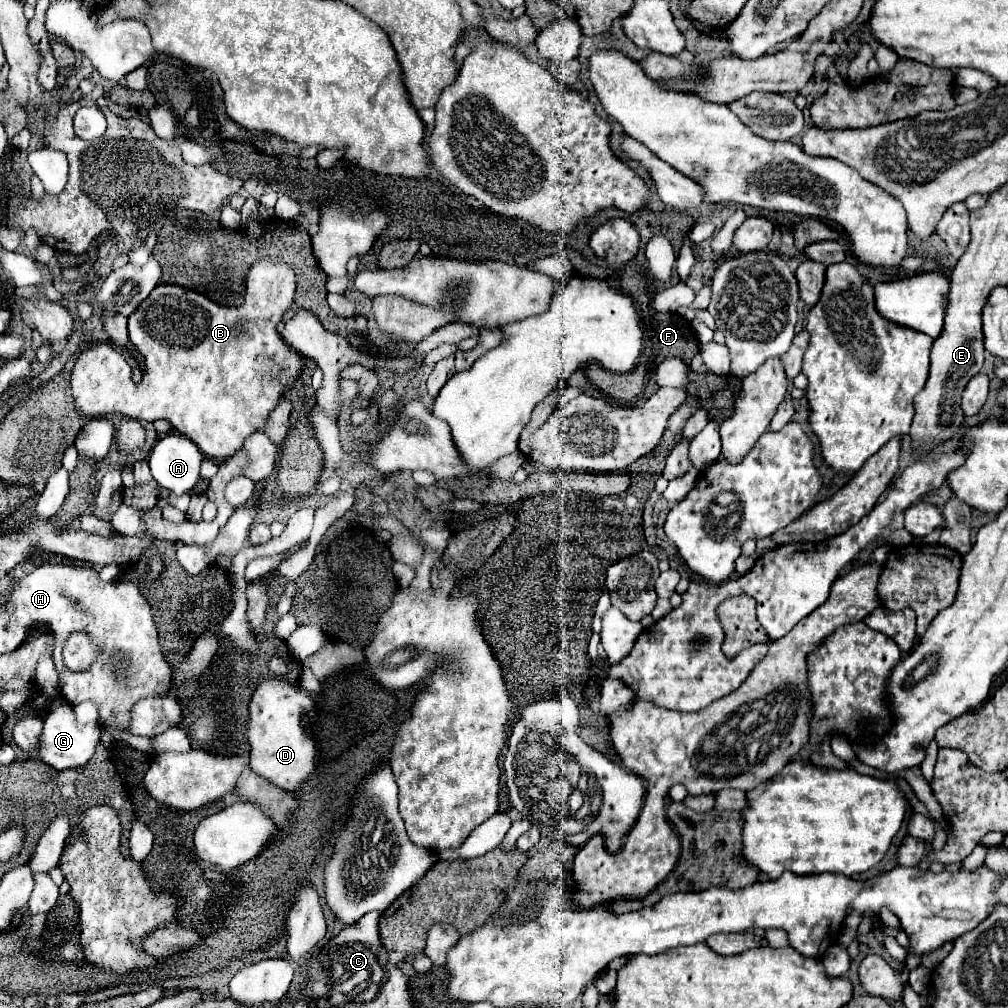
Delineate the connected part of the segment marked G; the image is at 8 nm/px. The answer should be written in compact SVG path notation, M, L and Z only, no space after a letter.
M55 700L49 706L49 714L45 716L45 724L43 724L43 730L41 730L39 744L33 752L27 752L27 756L33 758L33 760L47 762L49 766L53 766L57 770L67 770L67 768L77 768L77 766L87 764L91 754L95 752L95 744L99 744L99 734L95 732L95 724L79 726L75 722L73 706L65 700Z

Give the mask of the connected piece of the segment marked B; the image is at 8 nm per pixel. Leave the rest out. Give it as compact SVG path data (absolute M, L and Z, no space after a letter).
M159 284L129 316L129 340L143 354L147 366L143 380L137 384L131 380L131 366L111 344L95 344L77 358L71 374L77 410L87 418L109 413L145 422L163 418L193 440L207 458L229 458L251 434L263 430L279 398L303 372L305 358L295 354L275 330L281 316L291 308L293 294L295 286L277 288L273 296L263 288L263 292L249 292L241 306L221 306L183 286Z

